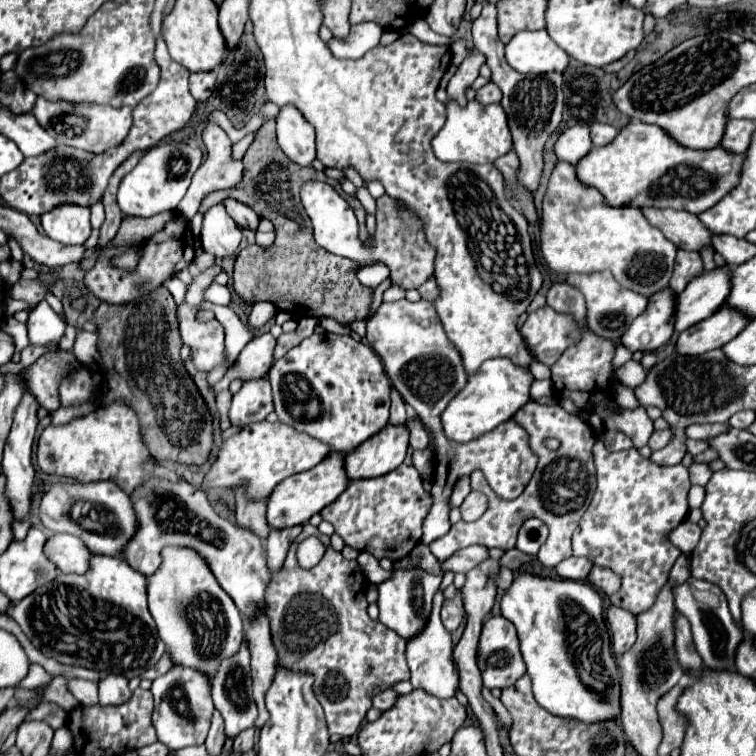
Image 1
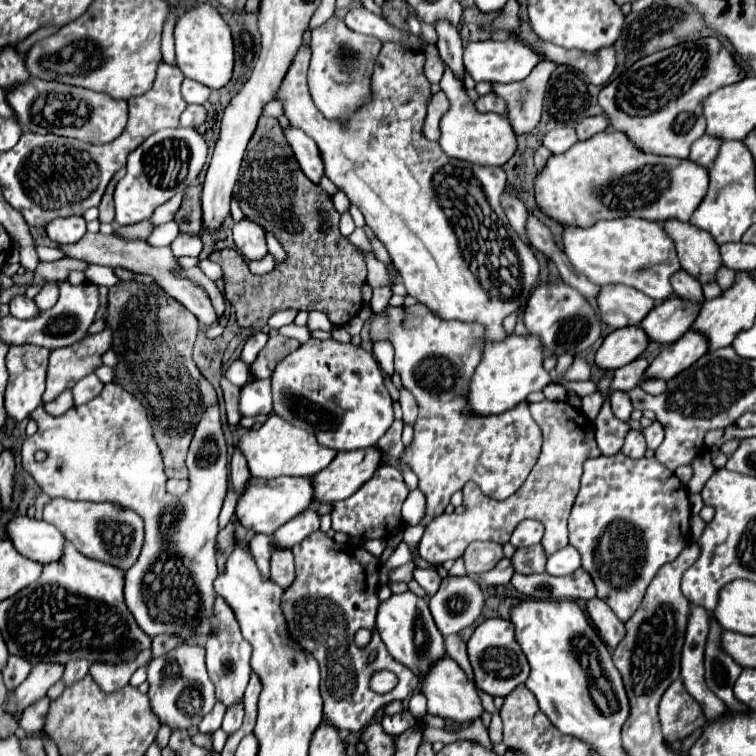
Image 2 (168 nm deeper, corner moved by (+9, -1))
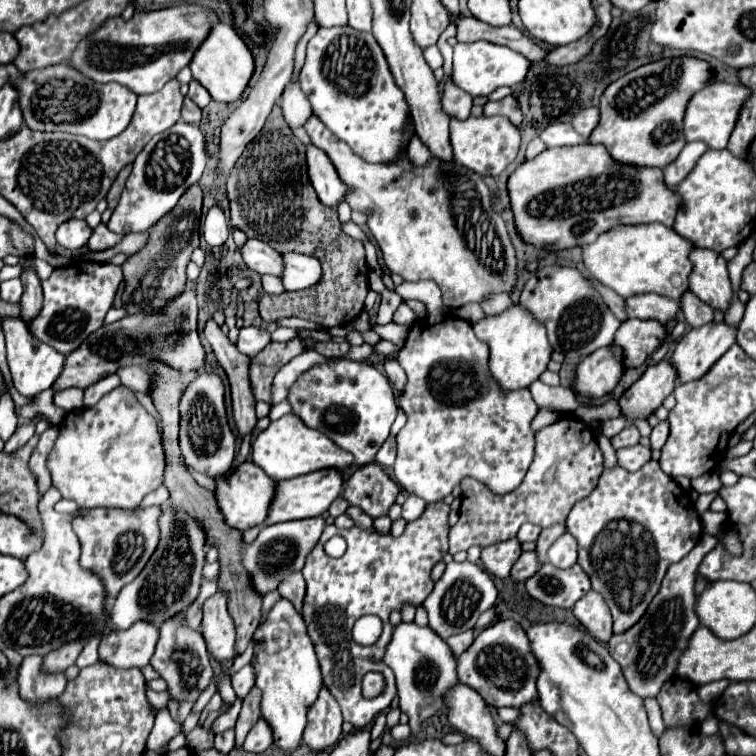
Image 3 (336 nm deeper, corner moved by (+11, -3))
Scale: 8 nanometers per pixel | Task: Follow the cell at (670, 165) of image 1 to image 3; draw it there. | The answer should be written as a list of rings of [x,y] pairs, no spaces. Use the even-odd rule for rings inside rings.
[[[577,144],[569,148],[549,148],[533,160],[525,160],[507,182],[515,226],[525,242],[563,250],[593,242],[615,224],[661,222],[673,228],[681,208],[681,196],[665,188],[659,168],[637,168],[617,164],[603,144]]]

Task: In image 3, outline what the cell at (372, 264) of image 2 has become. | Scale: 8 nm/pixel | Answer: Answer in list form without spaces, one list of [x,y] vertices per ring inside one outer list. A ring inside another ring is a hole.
[[[403,282],[395,286],[395,292],[401,298],[417,298],[429,308],[429,320],[421,318],[411,324],[405,346],[399,352],[399,364],[407,374],[407,386],[399,396],[399,406],[405,410],[409,420],[397,434],[397,460],[393,466],[395,480],[405,492],[417,494],[429,504],[441,502],[463,478],[475,478],[489,486],[491,492],[501,496],[515,490],[525,478],[525,472],[529,470],[529,464],[535,456],[535,434],[531,430],[531,420],[539,408],[533,402],[529,390],[517,390],[509,394],[499,392],[497,384],[487,372],[487,344],[475,336],[471,322],[451,316],[445,318],[439,312],[443,304],[441,290],[435,282]]]

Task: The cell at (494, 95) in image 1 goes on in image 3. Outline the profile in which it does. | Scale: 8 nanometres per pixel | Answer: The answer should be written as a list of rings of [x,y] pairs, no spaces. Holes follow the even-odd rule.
[[[507,96],[499,102],[487,102],[483,106],[483,114],[485,116],[505,116],[509,118],[515,126],[521,124],[521,110],[519,110],[519,104],[513,96]]]

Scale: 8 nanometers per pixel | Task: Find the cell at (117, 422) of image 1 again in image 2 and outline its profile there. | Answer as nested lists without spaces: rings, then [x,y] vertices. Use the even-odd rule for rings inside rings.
[[[105,384],[103,392],[83,406],[73,406],[61,416],[49,416],[39,404],[29,418],[39,424],[37,434],[23,442],[23,468],[35,478],[41,490],[49,498],[67,498],[67,500],[89,500],[89,502],[115,502],[123,508],[131,508],[145,520],[145,544],[137,564],[127,570],[125,574],[125,604],[133,614],[135,622],[147,636],[157,634],[181,634],[185,642],[195,642],[197,638],[207,638],[211,634],[211,610],[215,600],[213,582],[217,578],[217,564],[215,564],[215,536],[219,532],[217,518],[223,506],[223,498],[227,492],[227,442],[223,436],[221,420],[219,420],[219,406],[209,406],[201,420],[195,426],[189,454],[187,454],[187,468],[189,468],[189,490],[179,498],[169,496],[166,490],[165,470],[163,458],[153,438],[153,428],[149,424],[147,410],[143,404],[131,396],[119,384]],[[43,450],[47,458],[37,462],[33,454]]]

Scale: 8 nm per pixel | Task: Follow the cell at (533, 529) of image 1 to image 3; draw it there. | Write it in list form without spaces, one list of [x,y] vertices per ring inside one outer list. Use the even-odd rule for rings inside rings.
[[[523,524],[519,528],[519,532],[517,532],[517,540],[521,540],[521,542],[535,542],[537,536],[539,536],[539,532],[541,532],[539,526],[535,526],[535,524]]]

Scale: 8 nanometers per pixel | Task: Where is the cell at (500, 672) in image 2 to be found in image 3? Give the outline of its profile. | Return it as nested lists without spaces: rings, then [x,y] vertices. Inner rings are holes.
[[[501,620],[485,628],[457,658],[457,674],[463,684],[477,690],[483,700],[493,708],[513,706],[519,709],[521,704],[537,698],[535,680],[539,674],[539,666],[529,650],[525,630],[515,620]]]

